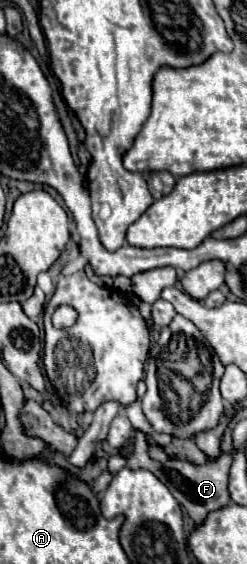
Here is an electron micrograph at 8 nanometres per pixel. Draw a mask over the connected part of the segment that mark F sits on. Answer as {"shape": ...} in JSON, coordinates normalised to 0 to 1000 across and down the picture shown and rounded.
{"shape":[[[571,766],[547,770],[547,794],[530,801],[530,809],[514,812],[514,830],[530,833],[563,833],[587,830],[603,837],[619,837],[676,865],[684,872],[709,879],[709,887],[757,904],[765,918],[806,933],[830,926],[846,908],[870,908],[903,897],[919,897],[927,887],[927,872],[919,872],[919,851],[927,851],[927,816],[935,809],[895,805],[895,812],[879,819],[838,819],[830,826],[781,826],[765,819],[733,819],[733,816],[684,816],[684,819],[636,819],[603,809],[595,791],[587,791],[587,773]]]}

